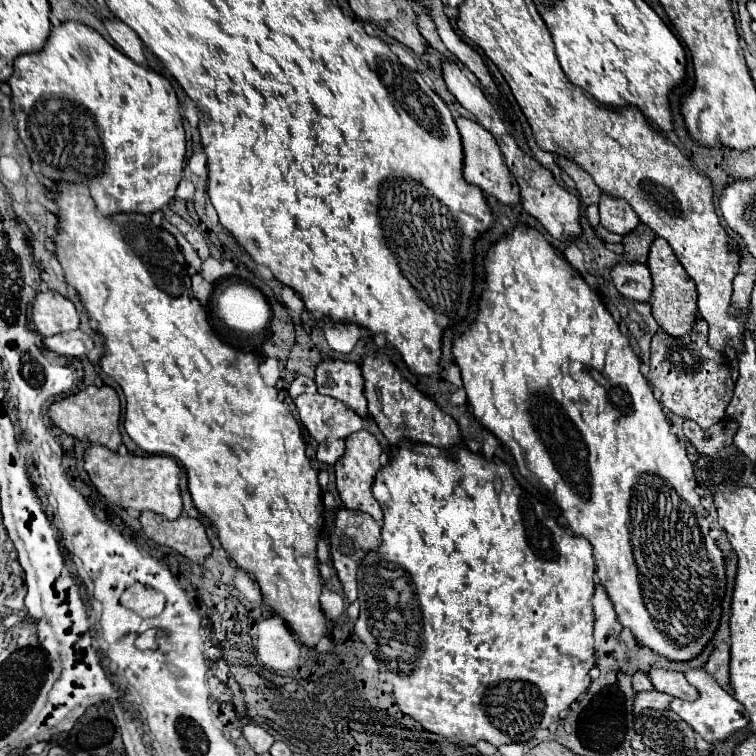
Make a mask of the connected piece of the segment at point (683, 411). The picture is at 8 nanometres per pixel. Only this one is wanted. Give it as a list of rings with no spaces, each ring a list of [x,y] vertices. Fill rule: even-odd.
[[[696,318],[694,330],[682,338],[674,338],[664,330],[658,330],[652,336],[650,372],[646,378],[664,408],[676,416],[698,422],[704,430],[724,418],[734,392],[726,356],[708,346],[708,324],[704,318]]]

